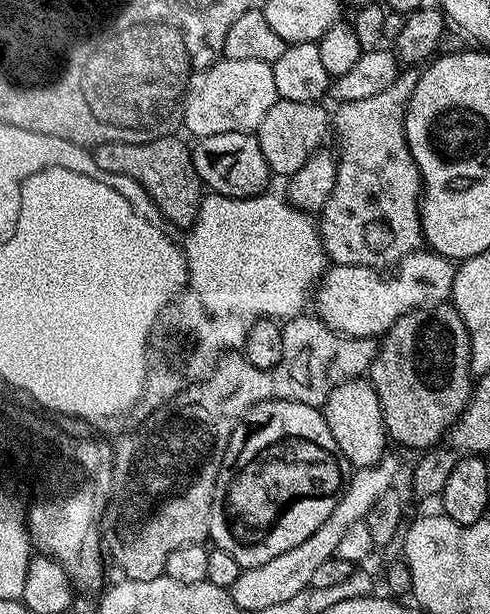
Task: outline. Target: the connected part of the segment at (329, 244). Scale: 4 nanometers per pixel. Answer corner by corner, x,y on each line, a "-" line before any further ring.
404,70
399,78
393,81
393,85
389,85
389,89
373,93
373,97
361,97
361,101
339,103
336,111
333,111
333,131
334,134
335,131
339,134
339,147
337,146
339,168
333,193
329,193
329,201
317,219
323,253
332,264
340,267
353,265
391,269
406,255
424,246
421,218
423,178
419,176
419,170
413,161
413,153
405,137
407,103
411,100
419,76
418,70

